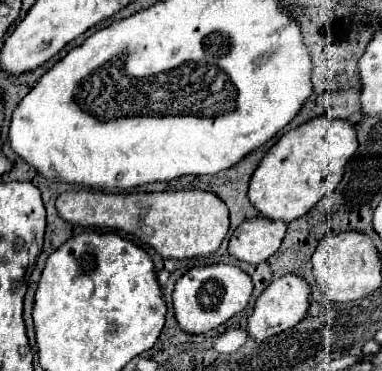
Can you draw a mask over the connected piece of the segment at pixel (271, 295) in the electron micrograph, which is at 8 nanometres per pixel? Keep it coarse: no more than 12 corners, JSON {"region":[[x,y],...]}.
{"region":[[273,280],[255,302],[249,336],[265,340],[307,314],[311,286]]}

